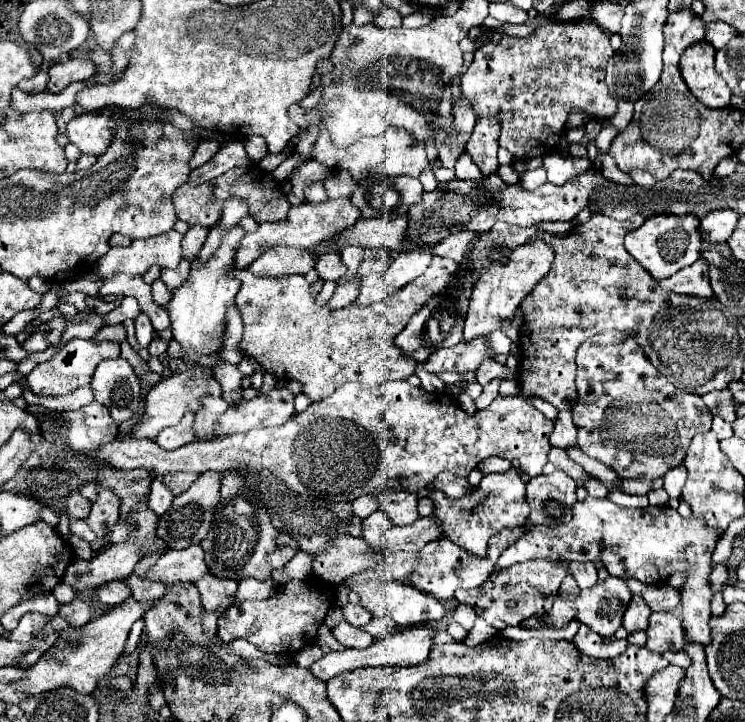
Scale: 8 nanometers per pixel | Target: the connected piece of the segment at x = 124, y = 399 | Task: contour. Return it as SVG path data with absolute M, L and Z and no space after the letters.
M123 358L103 360L93 374L91 390L95 400L109 408L117 424L129 420L139 408L141 386L133 368Z

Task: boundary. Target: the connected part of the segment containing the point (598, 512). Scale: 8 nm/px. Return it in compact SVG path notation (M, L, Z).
M587 496L573 506L573 518L567 524L547 526L529 524L523 538L511 544L497 560L495 572L507 570L517 562L529 562L535 558L549 560L575 560L597 562L601 560L605 570L617 578L633 578L643 584L663 584L677 572L687 572L685 584L679 588L681 616L685 634L693 642L707 644L711 638L711 598L713 590L709 574L713 568L713 552L725 532L707 526L703 518L683 518L669 506L647 506L643 512L621 508L607 498Z

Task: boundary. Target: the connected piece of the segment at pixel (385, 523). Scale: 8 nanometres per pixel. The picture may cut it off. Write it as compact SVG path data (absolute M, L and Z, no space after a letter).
M375 510L373 514L369 514L363 522L361 522L361 536L363 540L371 546L372 549L386 549L389 545L382 545L381 536L385 530L389 530L393 526L393 522L387 518L387 514L383 514L381 510Z

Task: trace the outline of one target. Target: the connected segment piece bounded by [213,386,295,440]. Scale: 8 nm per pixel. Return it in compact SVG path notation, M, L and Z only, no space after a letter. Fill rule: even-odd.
M275 386L267 394L259 394L253 400L241 400L223 412L215 426L215 440L225 436L247 432L253 428L281 426L295 414L293 394L285 386Z

